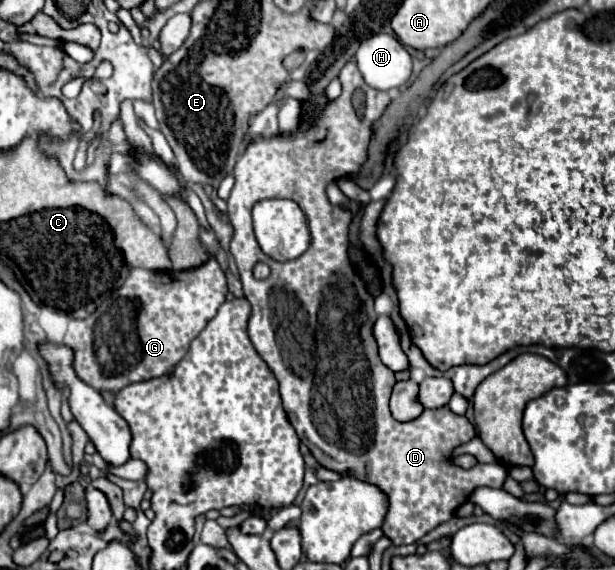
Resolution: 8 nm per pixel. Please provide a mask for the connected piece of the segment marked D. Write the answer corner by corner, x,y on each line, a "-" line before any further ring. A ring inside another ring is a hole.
342,83
342,95
334,101
328,101
320,115
310,115
310,103
302,103
302,113
298,129
290,133
278,133
272,137
254,137
244,153
240,155
234,167
234,187
228,197
228,219
234,225
234,237
230,243
230,253
236,259
240,279
244,285
244,295
252,305
252,317
248,323
250,339
268,363
280,383
280,395
288,421
296,431
304,431
308,447
314,451
318,463
340,475
352,475
360,481
376,485
388,497
388,511
382,521
384,537
392,541
394,547
416,543
434,527
446,523
454,517
456,509
468,501
470,493
476,487
502,487
506,479
506,469
500,463
462,469
452,463
452,451
458,445
468,443
476,433
472,423
464,415
456,415
448,405
442,409
424,409
414,421
394,421
390,413
390,393
396,383
394,371
390,371
378,355
378,345
372,333
372,327
378,319
374,311
374,297
368,293
364,279
354,271
348,255
348,229
352,223
352,213
348,209
336,207
326,197
326,185
342,177
356,175
366,161
368,143
372,131
358,119
352,107
352,93
356,89
366,89
364,83
-
270,197
294,199
304,213
308,213
312,243
304,255
292,261
278,263
266,253
262,253
254,227
252,227
252,207
-
258,261
270,265
272,273
268,279
258,281
252,275
252,269

